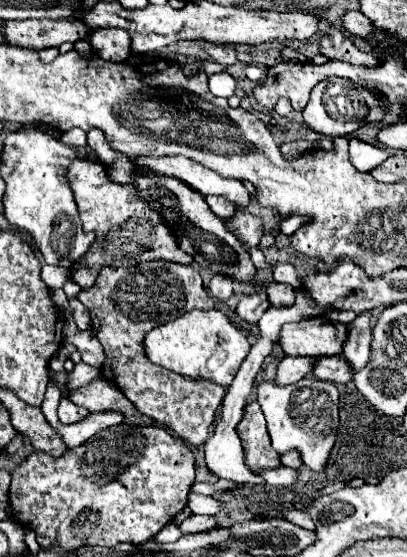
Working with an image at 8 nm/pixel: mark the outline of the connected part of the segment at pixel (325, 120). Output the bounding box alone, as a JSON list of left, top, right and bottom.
[302,78,386,138]

